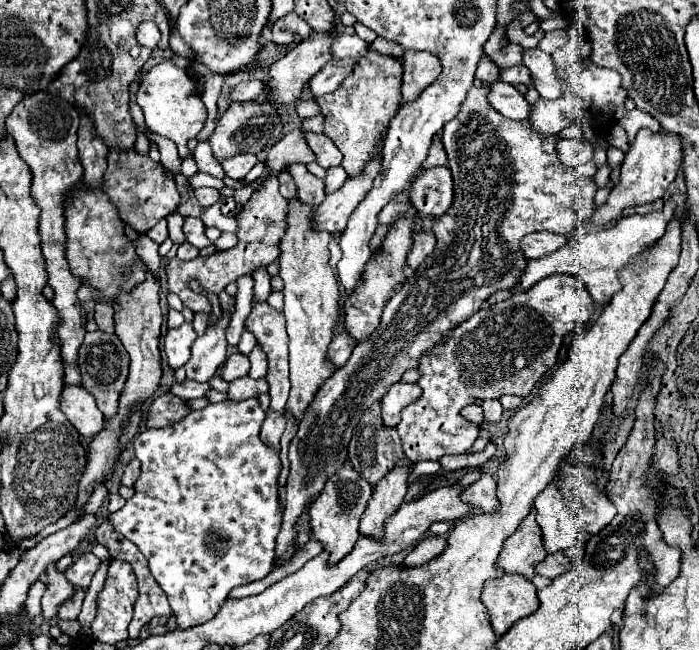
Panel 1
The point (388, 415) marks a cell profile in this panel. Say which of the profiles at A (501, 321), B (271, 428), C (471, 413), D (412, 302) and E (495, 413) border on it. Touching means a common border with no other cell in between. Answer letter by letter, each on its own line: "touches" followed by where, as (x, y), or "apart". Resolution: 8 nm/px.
A: touches (410, 404)
B: apart
C: apart
D: touches (389, 387)
E: apart

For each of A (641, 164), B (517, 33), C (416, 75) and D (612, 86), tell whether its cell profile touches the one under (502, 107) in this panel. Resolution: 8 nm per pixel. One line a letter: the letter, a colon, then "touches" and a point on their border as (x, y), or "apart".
A: apart
B: apart
C: apart
D: touches (529, 113)

